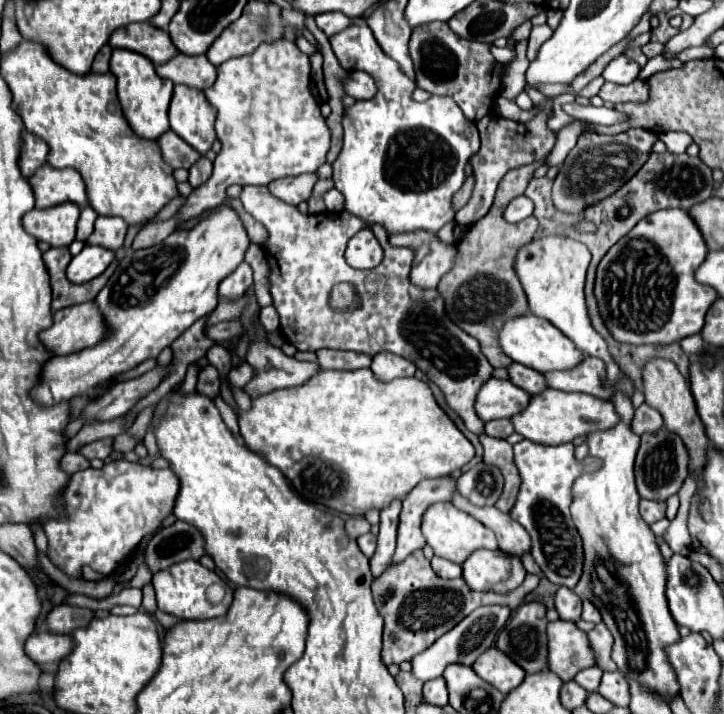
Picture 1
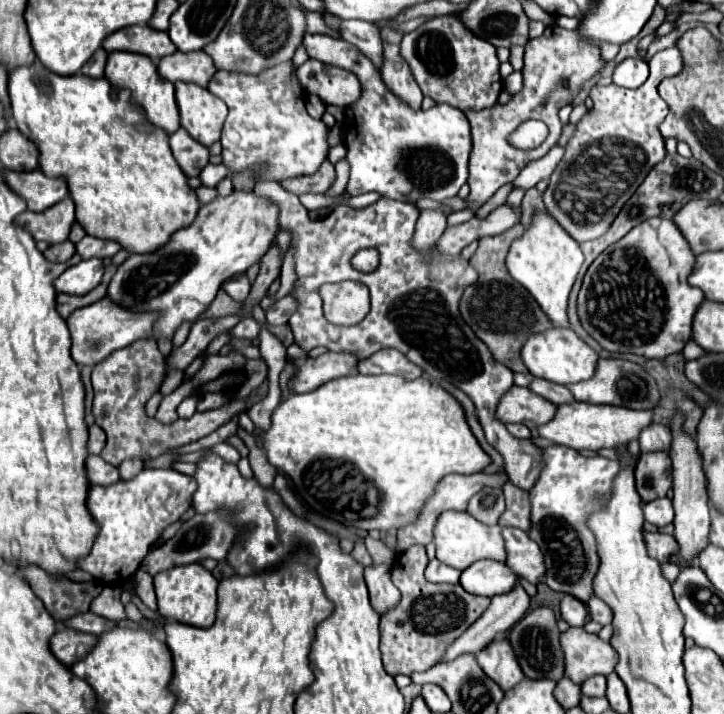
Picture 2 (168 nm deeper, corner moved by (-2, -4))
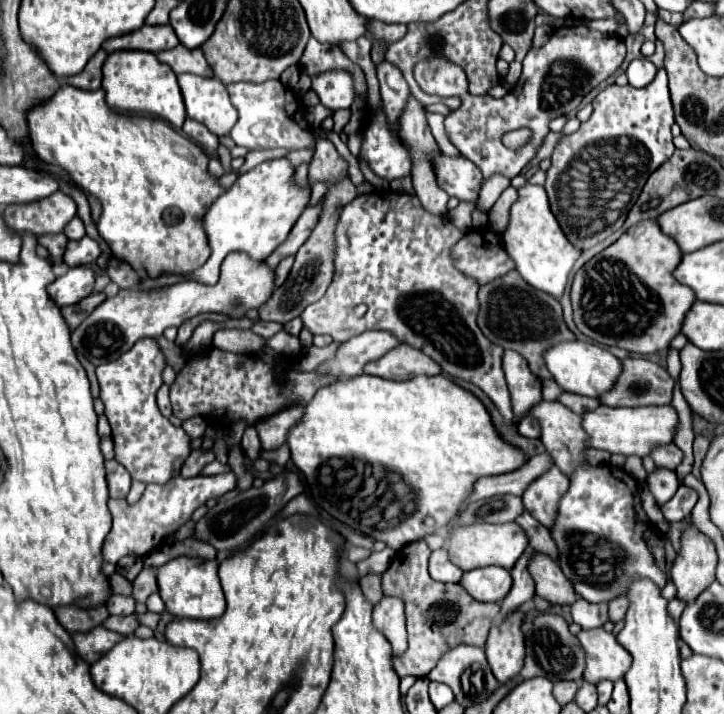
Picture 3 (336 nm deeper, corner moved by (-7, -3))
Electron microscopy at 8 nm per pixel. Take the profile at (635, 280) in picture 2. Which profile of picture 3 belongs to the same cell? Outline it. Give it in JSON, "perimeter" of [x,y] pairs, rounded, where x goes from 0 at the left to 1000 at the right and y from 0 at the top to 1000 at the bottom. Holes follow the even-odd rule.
{"perimeter":[[[885,310],[866,321],[866,326],[860,326],[844,346],[822,357],[814,368],[808,368],[805,377],[797,380],[789,402],[791,450],[797,461],[830,483],[858,486],[872,494],[899,497],[907,492],[921,492],[927,478],[941,466],[943,447],[963,419],[949,399],[941,399],[930,388],[941,360],[943,354],[935,338],[927,329],[919,329],[907,310]]]}

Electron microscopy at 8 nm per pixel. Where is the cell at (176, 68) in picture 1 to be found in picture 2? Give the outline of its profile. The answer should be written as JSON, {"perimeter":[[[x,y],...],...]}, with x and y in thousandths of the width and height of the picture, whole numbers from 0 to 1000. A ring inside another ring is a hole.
{"perimeter":[[[240,73],[218,87],[218,101],[235,115],[268,115],[273,120],[287,120],[298,95],[287,76],[273,73]]]}

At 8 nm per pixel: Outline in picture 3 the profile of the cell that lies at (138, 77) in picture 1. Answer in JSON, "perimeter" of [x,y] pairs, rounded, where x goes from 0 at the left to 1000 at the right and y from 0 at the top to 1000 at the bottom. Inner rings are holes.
{"perimeter":[[[159,71],[148,80],[142,91],[142,125],[148,130],[148,144],[164,155],[217,161],[236,172],[242,181],[253,178],[256,147],[244,108],[233,91],[225,91],[214,74],[206,71]]]}

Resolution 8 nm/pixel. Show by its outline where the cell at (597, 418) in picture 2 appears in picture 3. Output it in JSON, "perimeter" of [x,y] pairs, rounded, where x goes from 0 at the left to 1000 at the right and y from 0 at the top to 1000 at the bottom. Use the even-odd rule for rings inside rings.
{"perimeter":[[[827,567],[822,576],[802,581],[802,595],[814,609],[811,623],[819,629],[858,634],[858,637],[896,637],[902,623],[916,623],[930,618],[935,598],[935,576],[930,567],[916,570],[838,570]]]}

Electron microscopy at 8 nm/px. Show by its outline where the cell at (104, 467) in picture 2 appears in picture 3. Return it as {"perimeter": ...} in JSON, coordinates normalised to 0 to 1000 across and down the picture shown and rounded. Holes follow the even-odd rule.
{"perimeter":[[[145,646],[145,660],[148,660],[148,679],[151,679],[151,693],[164,699],[164,696],[173,696],[178,690],[178,682],[181,682],[181,668],[175,662],[175,657],[162,648],[162,646]]]}

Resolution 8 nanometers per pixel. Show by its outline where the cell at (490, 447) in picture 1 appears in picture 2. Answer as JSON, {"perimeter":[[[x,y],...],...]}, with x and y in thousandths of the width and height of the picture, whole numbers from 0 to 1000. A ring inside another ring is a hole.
{"perimeter":[[[707,675],[696,681],[696,695],[699,695],[699,717],[691,723],[691,737],[704,737],[704,739],[721,739],[729,745],[732,739],[732,700],[729,689],[713,683]]]}

